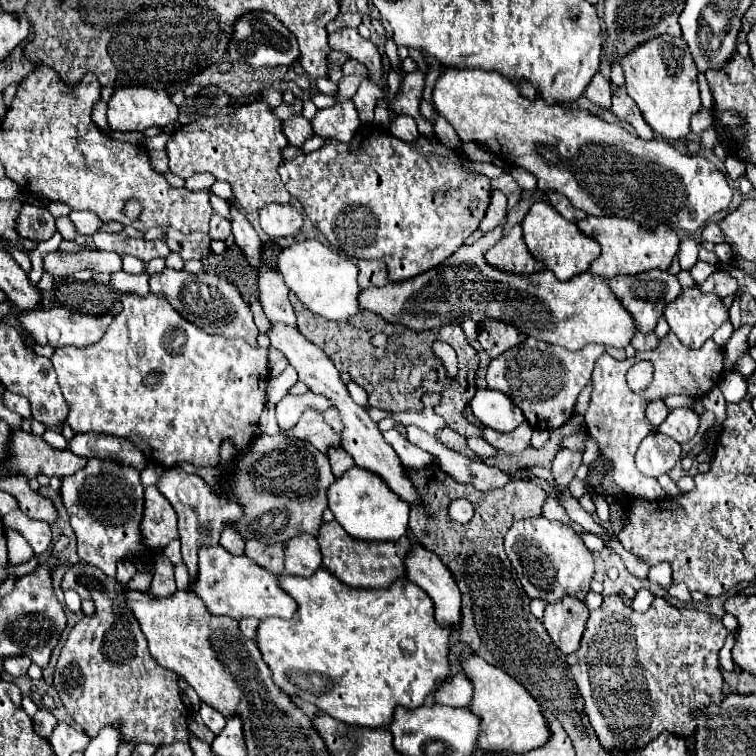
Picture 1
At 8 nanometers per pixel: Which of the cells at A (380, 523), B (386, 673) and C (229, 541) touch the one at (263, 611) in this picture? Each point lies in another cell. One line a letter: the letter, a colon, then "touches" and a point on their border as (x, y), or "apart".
A: apart
B: touches (291, 597)
C: touches (230, 552)

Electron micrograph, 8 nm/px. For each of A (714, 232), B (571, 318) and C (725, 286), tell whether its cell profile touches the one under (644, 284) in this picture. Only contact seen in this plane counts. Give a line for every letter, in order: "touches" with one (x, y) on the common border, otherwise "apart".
A: apart
B: touches (621, 304)
C: apart

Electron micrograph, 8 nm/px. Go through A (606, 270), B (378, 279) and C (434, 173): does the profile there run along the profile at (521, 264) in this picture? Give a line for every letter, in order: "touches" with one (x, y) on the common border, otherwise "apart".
A: apart
B: apart
C: apart

